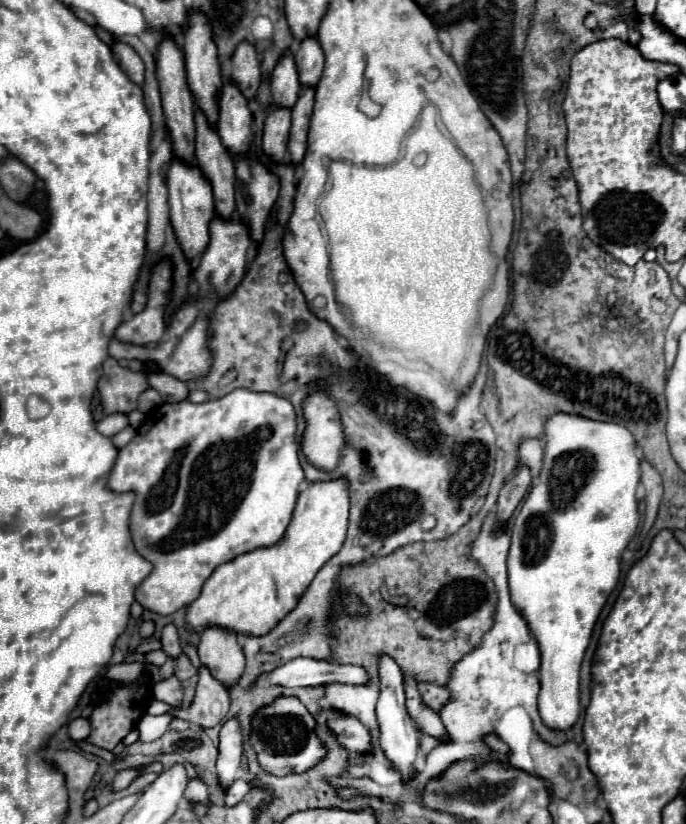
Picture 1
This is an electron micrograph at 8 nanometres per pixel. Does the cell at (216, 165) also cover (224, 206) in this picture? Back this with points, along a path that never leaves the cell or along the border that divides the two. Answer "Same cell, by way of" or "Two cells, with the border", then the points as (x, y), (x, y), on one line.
Same cell, by way of (221, 191), (229, 201)

